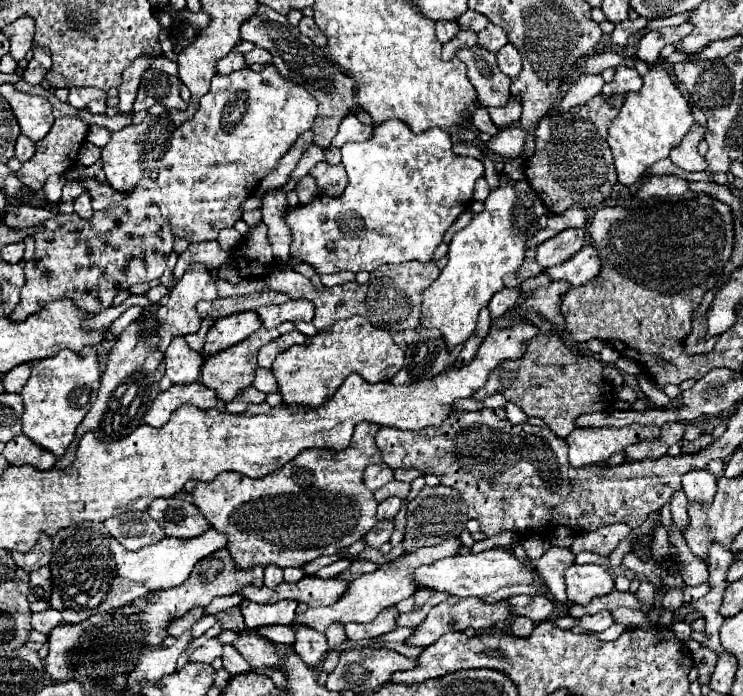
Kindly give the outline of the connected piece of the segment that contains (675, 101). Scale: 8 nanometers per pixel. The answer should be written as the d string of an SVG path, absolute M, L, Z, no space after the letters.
M662 66L650 68L640 92L626 94L624 106L608 130L608 146L614 156L618 182L632 186L652 164L668 158L670 150L684 140L692 126L696 126L692 110L684 94L674 86L672 76Z

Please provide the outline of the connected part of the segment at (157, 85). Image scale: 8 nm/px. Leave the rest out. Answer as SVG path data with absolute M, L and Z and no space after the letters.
M162 70L144 72L138 94L136 94L134 112L148 110L154 104L184 110L186 102L180 98L180 86L182 86L182 82L178 76L168 76Z

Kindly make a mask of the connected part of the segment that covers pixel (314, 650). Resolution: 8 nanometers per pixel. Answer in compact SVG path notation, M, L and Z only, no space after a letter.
M298 624L296 626L296 642L294 642L294 652L300 654L300 658L308 666L316 666L324 660L328 652L328 640L322 632L310 628L308 624Z

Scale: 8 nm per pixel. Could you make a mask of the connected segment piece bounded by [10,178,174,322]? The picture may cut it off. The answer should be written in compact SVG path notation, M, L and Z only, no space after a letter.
M144 178L124 204L104 212L94 212L90 220L76 214L58 214L58 218L50 220L62 224L56 230L42 228L34 234L36 252L24 266L26 282L10 320L24 322L44 304L62 298L70 298L76 308L96 314L110 308L120 290L160 278L166 270L166 260L174 242L170 224L160 214L160 200L158 184Z

